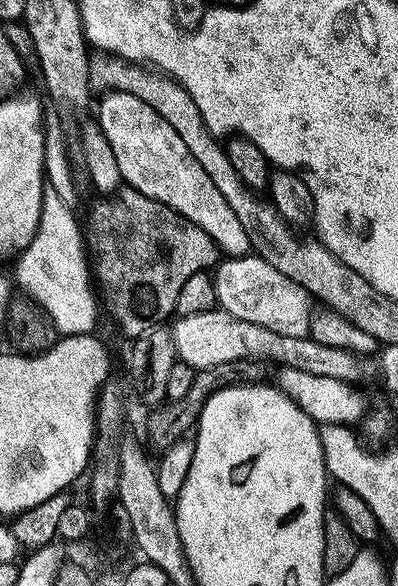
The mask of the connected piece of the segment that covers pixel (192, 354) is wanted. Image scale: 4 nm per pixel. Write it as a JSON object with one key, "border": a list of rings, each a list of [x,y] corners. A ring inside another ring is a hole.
{"border":[[[213,309],[182,315],[171,324],[170,330],[176,358],[179,362],[199,369],[213,367],[214,365],[226,365],[230,361],[239,359],[253,359],[256,362],[276,363],[278,367],[286,367],[305,371],[313,375],[332,377],[349,384],[359,384],[359,380],[368,373],[369,360],[353,351],[335,349],[334,346],[322,345],[314,341],[311,336],[288,337],[280,335],[260,325],[250,325],[246,321],[238,321],[230,317],[225,311]]]}

